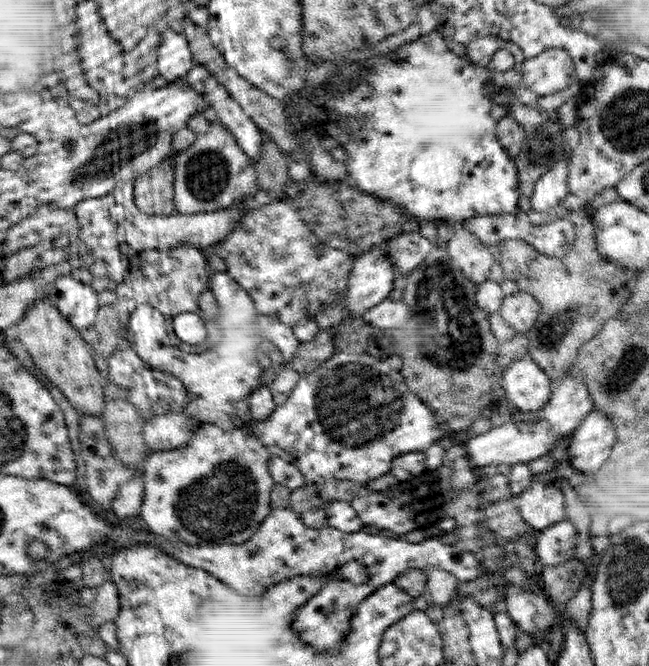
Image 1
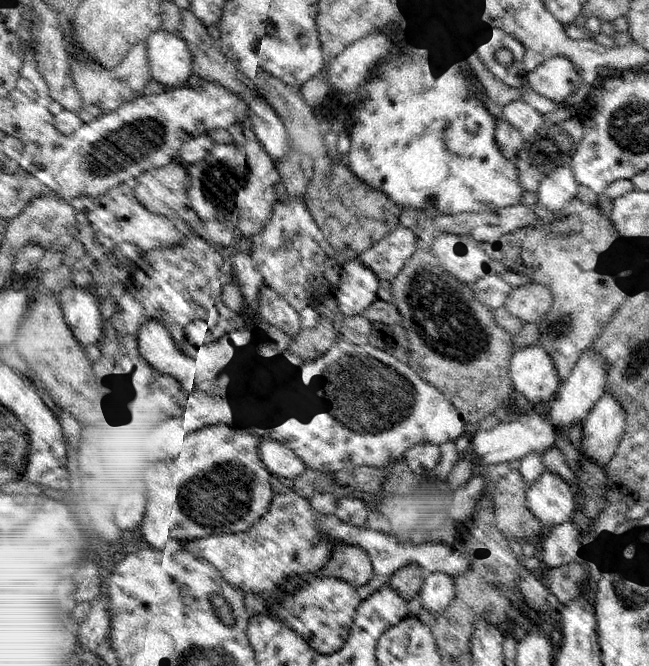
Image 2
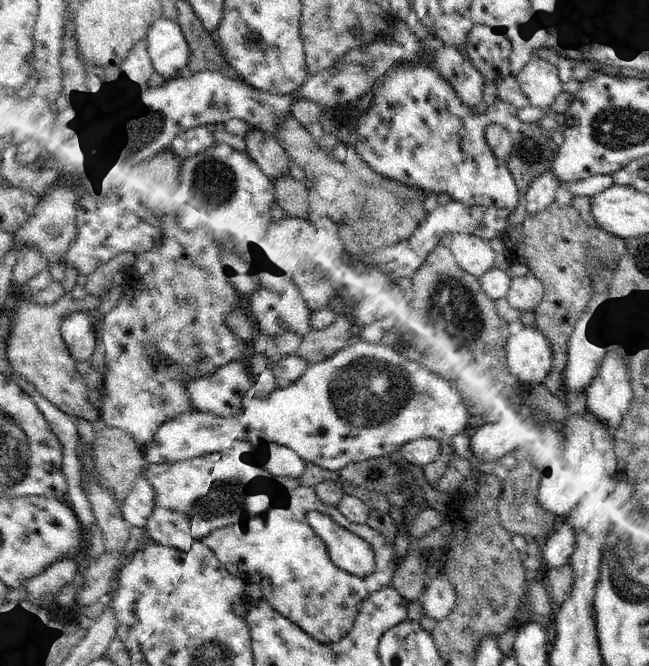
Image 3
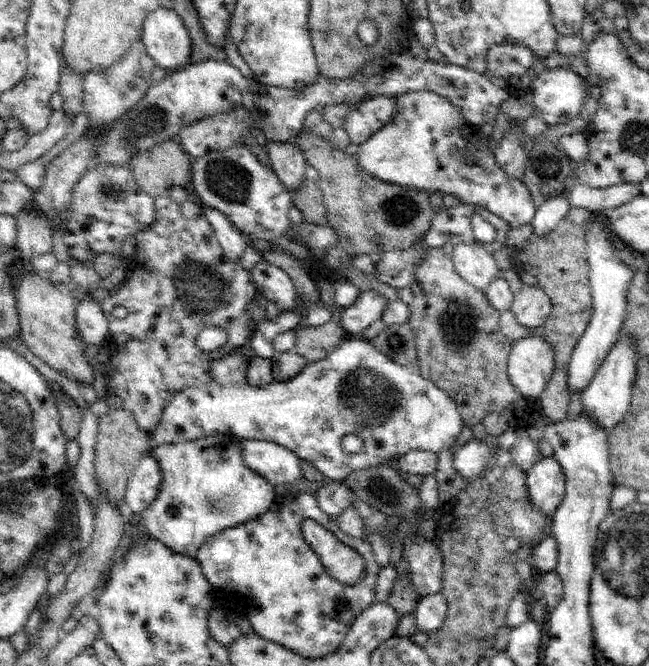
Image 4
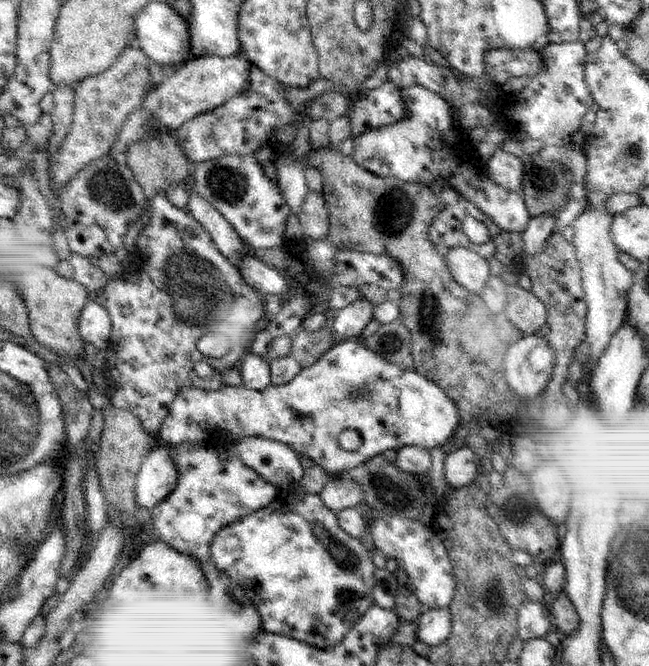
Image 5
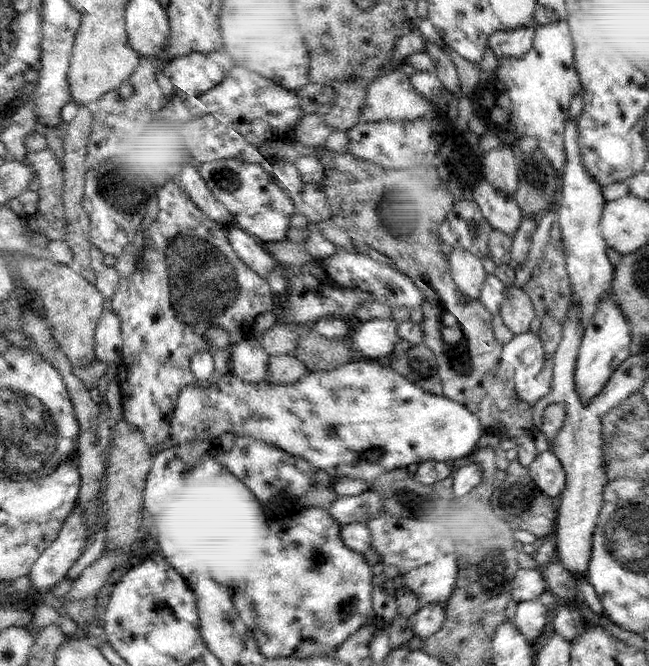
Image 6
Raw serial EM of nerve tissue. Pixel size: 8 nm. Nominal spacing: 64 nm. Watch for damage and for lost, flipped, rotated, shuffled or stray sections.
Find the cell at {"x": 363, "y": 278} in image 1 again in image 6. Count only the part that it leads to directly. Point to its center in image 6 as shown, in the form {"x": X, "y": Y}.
{"x": 376, "y": 339}

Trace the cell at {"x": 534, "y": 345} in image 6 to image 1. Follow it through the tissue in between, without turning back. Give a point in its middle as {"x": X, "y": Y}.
{"x": 529, "y": 389}

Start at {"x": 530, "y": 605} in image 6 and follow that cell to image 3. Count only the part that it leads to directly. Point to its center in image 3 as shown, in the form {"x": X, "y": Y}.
{"x": 531, "y": 650}

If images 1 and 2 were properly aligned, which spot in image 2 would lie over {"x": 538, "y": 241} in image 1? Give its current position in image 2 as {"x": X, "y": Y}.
{"x": 545, "y": 230}

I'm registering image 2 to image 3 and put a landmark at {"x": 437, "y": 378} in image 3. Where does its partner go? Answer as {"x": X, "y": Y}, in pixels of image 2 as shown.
{"x": 430, "y": 382}

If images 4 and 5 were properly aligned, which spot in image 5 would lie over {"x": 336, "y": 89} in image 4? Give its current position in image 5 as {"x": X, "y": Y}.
{"x": 334, "y": 83}

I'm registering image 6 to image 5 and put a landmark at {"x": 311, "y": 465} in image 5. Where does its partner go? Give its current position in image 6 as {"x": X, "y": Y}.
{"x": 316, "y": 479}

